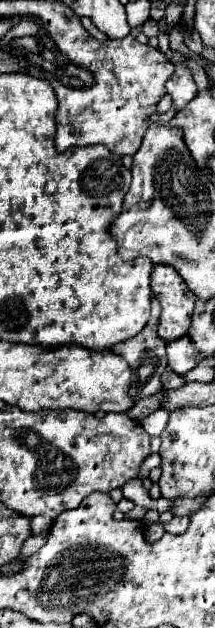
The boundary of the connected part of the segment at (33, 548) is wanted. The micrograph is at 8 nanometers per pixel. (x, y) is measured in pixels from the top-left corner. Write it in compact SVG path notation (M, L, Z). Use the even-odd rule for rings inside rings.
M39 534L39 536L31 536L27 542L25 542L25 546L21 548L21 554L27 558L27 556L31 556L31 554L35 554L45 542L47 542L47 536L49 534Z

